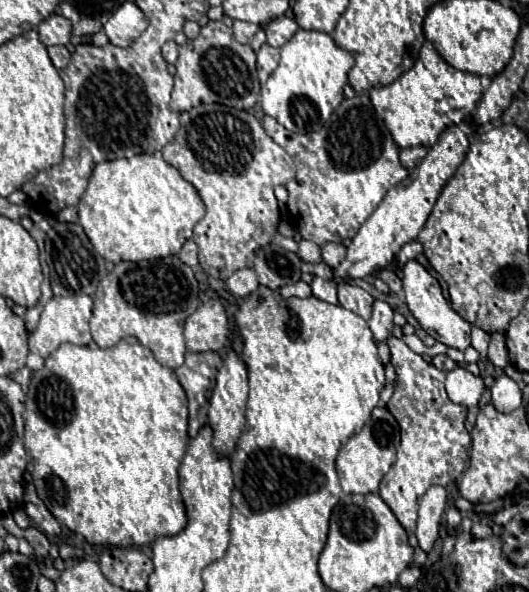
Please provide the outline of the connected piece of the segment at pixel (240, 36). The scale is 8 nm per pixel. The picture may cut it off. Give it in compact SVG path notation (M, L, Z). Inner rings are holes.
M234 21L232 29L234 29L236 41L240 41L240 43L248 43L248 41L252 39L252 35L256 33L256 27L252 27L252 25L246 23L246 21Z

